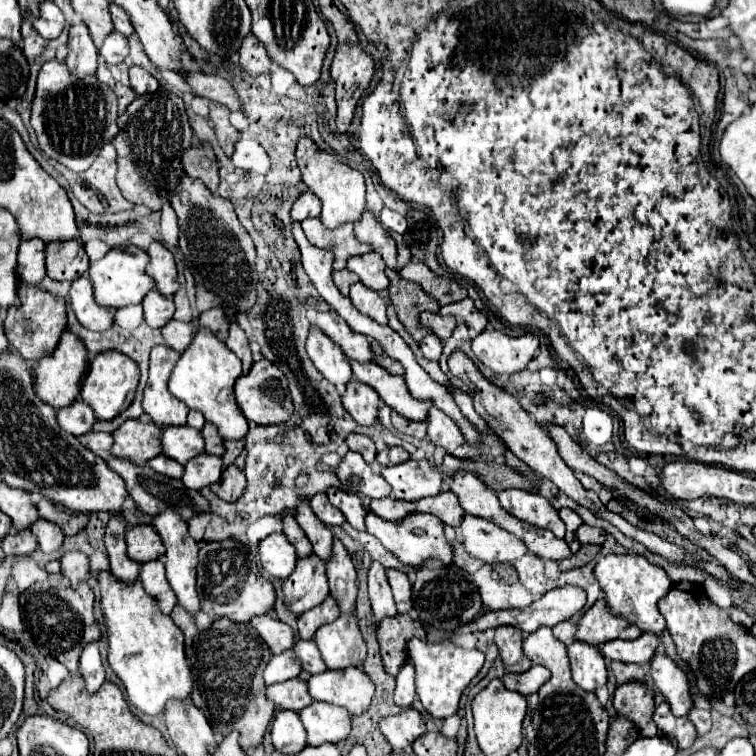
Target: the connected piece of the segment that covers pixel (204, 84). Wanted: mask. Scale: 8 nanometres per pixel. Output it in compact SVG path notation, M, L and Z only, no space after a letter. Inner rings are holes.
M188 72L184 76L184 80L190 84L194 96L202 96L202 98L226 104L230 110L236 110L236 112L244 110L240 96L236 94L234 86L226 78L222 78L218 74L204 74L204 72L192 74L192 72Z

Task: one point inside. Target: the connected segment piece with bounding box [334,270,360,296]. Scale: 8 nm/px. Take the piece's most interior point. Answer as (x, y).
(344, 279)

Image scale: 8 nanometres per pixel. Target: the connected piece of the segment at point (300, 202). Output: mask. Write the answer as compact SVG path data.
M306 190L292 206L292 220L306 220L306 218L314 218L314 216L320 216L320 210L322 210L322 202L320 198L312 192L312 190Z

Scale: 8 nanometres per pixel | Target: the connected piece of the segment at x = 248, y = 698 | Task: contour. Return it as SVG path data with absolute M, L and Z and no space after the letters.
M218 618L212 626L194 638L194 654L190 658L194 686L192 686L192 700L204 712L210 726L220 730L224 736L232 730L240 732L240 746L246 750L250 744L256 746L262 742L264 732L274 716L274 704L266 698L266 684L262 678L262 670L266 668L272 652L258 636L258 632L250 624L236 624L228 618Z

